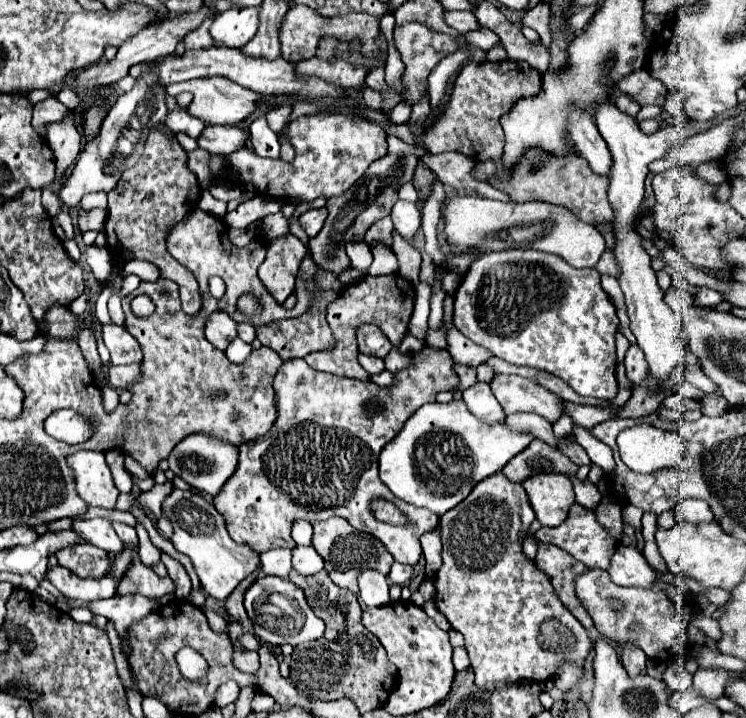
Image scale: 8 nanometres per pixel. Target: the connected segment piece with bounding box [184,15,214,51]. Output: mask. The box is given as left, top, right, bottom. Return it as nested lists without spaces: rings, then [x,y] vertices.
[[[214,15],[208,17],[196,31],[192,31],[192,33],[186,35],[186,41],[184,41],[186,51],[188,51],[188,49],[206,49],[206,47],[212,45],[212,37],[210,37],[210,33],[208,33],[208,25],[210,25],[212,19],[214,19]]]

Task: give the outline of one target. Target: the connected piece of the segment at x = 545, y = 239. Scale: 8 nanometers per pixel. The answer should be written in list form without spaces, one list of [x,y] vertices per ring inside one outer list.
[[[454,195],[454,197],[446,197],[444,199],[444,209],[442,209],[442,225],[438,229],[438,233],[442,237],[446,237],[446,241],[450,241],[450,245],[454,245],[454,249],[478,249],[480,253],[486,251],[504,251],[504,249],[536,249],[536,251],[546,251],[546,253],[554,253],[560,255],[566,263],[570,263],[572,267],[593,268],[600,255],[604,253],[604,237],[600,235],[600,231],[584,221],[580,221],[578,217],[574,217],[574,213],[570,213],[564,207],[558,205],[550,205],[550,203],[504,203],[504,201],[492,201],[492,199],[480,199],[478,195]]]

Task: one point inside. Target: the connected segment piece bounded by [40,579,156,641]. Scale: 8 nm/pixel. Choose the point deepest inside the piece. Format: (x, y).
(124, 611)

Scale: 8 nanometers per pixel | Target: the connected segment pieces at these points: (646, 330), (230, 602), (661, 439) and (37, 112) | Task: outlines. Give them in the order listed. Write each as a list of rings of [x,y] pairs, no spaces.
[[[614,91],[608,95],[606,101],[596,103],[596,125],[600,135],[604,137],[610,155],[612,155],[612,167],[610,167],[610,187],[608,187],[608,201],[614,209],[616,221],[614,221],[614,231],[616,231],[616,261],[622,269],[618,283],[624,291],[626,297],[626,309],[630,317],[630,329],[638,341],[638,347],[644,351],[650,373],[666,381],[674,367],[684,359],[684,345],[680,341],[680,319],[676,313],[672,313],[670,305],[664,303],[664,293],[660,291],[656,283],[656,273],[650,267],[650,255],[642,249],[640,235],[636,231],[636,221],[638,221],[638,209],[644,197],[644,179],[648,175],[648,163],[664,157],[672,147],[676,147],[682,139],[708,131],[710,127],[718,125],[724,121],[728,115],[720,115],[714,121],[688,121],[682,125],[670,125],[654,131],[652,135],[646,135],[640,131],[638,121],[624,111],[620,111],[614,103]]]
[[[258,569],[250,577],[246,577],[246,581],[242,581],[242,585],[238,585],[238,589],[234,589],[234,593],[226,599],[226,611],[228,611],[230,619],[234,619],[234,621],[238,621],[242,625],[248,623],[248,615],[244,611],[244,593],[256,581],[256,577],[258,577]]]
[[[642,423],[618,435],[618,449],[624,465],[644,475],[678,465],[686,455],[686,437],[678,431],[664,431]]]
[[[49,99],[41,101],[38,105],[34,105],[34,117],[32,117],[32,125],[34,131],[40,137],[46,137],[46,125],[48,123],[58,123],[68,115],[68,109],[62,103],[50,103]]]

